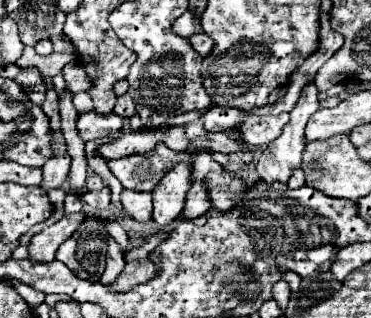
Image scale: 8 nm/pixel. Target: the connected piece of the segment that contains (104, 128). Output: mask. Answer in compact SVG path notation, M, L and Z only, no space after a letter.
M86 111L78 115L78 133L84 141L94 141L102 139L106 135L112 135L122 129L122 117L108 113L108 115L98 115L96 111Z

